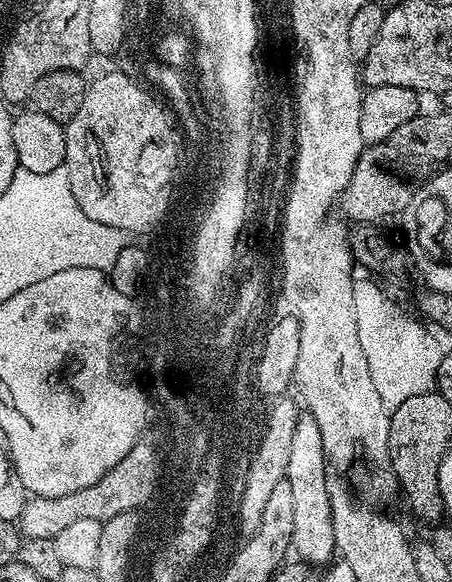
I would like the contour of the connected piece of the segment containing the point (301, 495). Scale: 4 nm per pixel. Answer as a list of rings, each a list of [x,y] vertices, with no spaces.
[[[310,414],[300,415],[297,430],[293,430],[293,446],[289,450],[287,481],[293,494],[293,534],[291,552],[302,563],[312,566],[327,566],[336,559],[333,538],[333,516],[331,514],[331,488],[327,484],[329,461],[323,454],[321,430]]]

